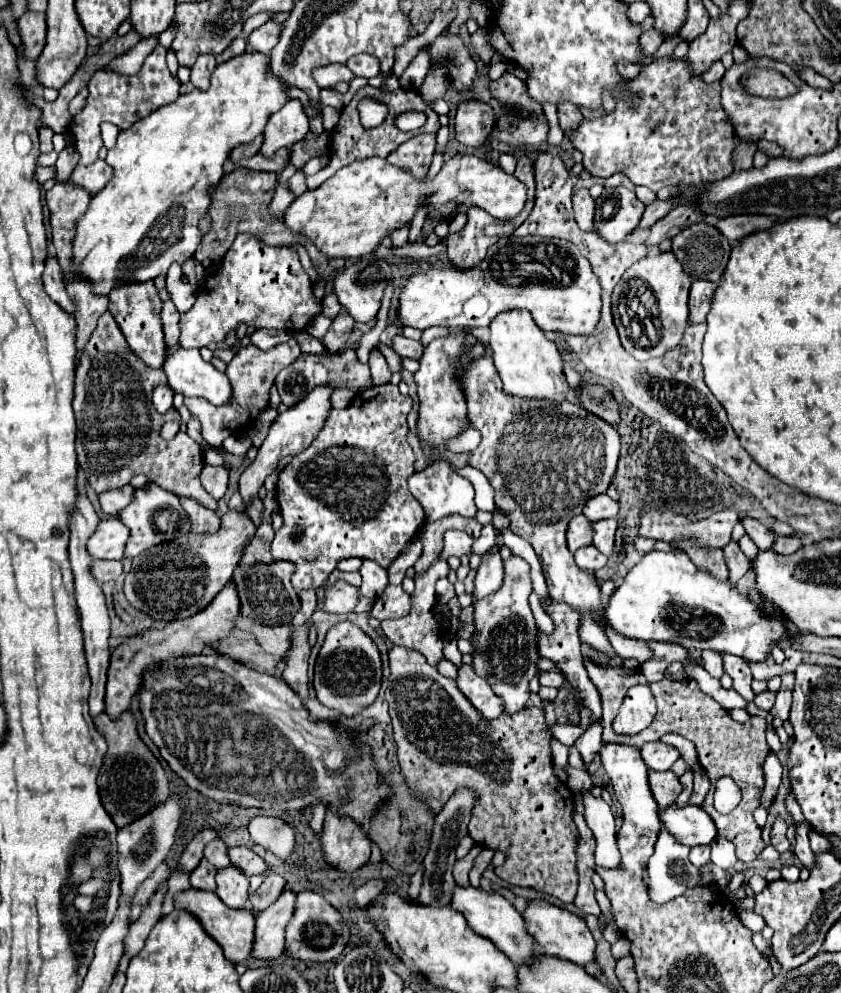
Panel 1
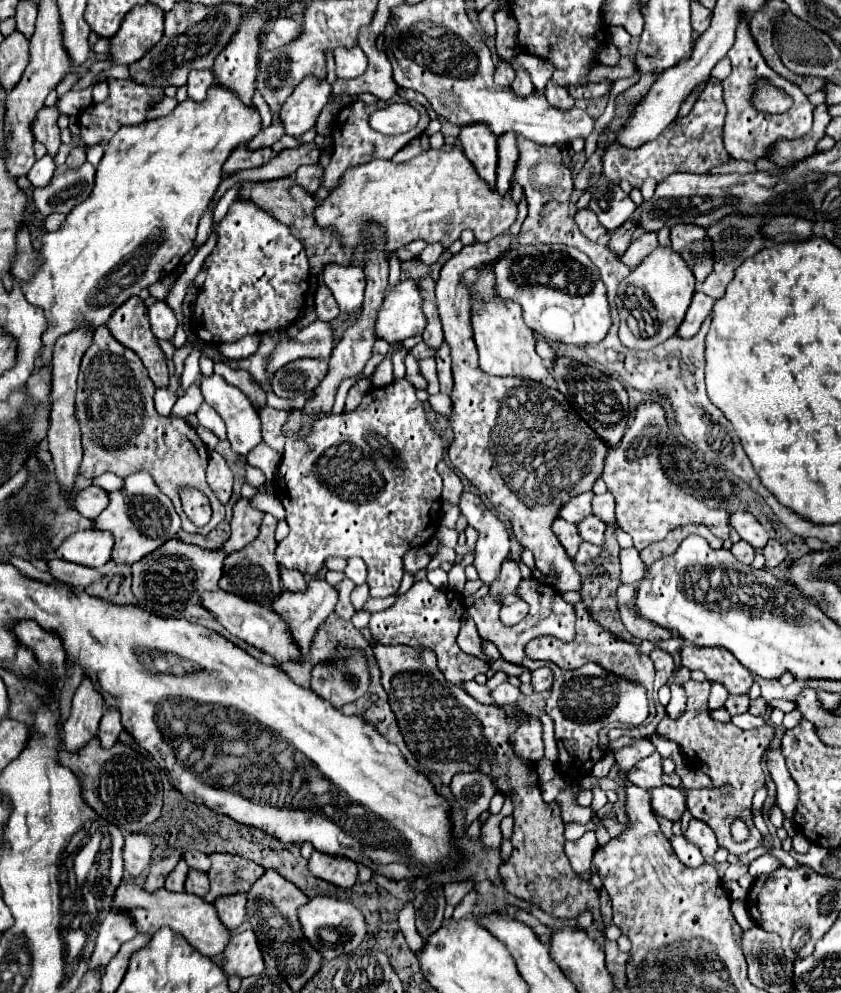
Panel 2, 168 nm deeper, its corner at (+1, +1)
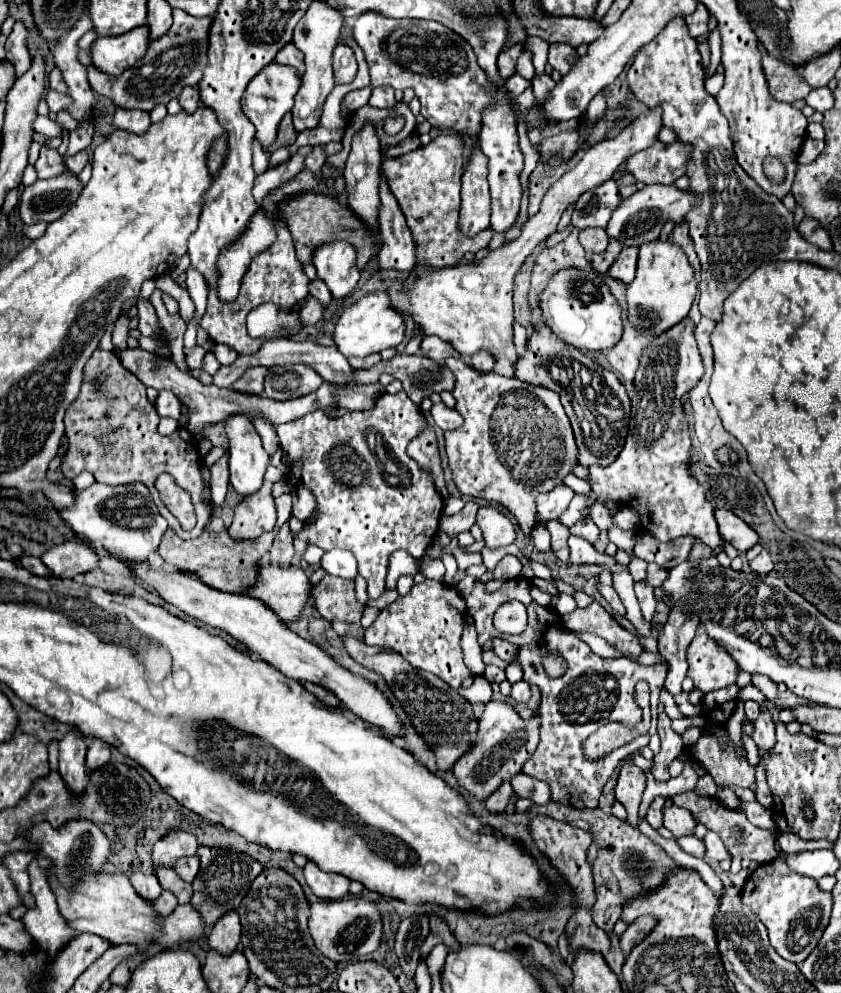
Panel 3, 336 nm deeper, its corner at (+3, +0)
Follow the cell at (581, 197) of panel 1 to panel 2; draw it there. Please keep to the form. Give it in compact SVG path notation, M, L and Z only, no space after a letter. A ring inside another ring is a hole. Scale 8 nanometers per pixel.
M589 208L579 210L579 212L575 214L575 222L577 222L581 234L587 236L591 242L597 242L597 238L607 232L603 226L599 226L599 222L595 220L595 214L593 214Z

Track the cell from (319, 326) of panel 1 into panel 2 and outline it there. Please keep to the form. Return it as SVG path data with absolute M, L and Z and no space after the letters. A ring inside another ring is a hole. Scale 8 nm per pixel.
M327 264L323 270L323 282L333 292L341 312L355 312L361 308L365 292L365 274L361 266Z

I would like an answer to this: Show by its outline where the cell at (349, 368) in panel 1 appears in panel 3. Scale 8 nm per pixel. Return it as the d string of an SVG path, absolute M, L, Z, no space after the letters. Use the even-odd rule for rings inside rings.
M295 363L269 369L265 377L265 397L287 401L313 393L321 385L321 375L317 375L309 365Z

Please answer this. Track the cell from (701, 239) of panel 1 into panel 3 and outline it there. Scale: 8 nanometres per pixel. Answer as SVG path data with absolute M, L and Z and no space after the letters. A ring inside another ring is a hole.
M679 225L679 227L675 227L675 229L671 231L671 235L669 235L669 241L675 243L675 245L679 245L679 247L685 251L685 255L687 255L687 259L689 259L693 271L699 273L699 271L701 271L701 265L699 265L697 253L695 253L693 239L689 237L689 227L687 227L687 225Z

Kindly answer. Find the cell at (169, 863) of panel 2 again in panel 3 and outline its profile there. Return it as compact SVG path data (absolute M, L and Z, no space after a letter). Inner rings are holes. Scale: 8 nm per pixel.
M171 831L167 837L159 839L153 845L153 867L165 865L173 867L179 857L195 855L197 853L197 839L185 831Z

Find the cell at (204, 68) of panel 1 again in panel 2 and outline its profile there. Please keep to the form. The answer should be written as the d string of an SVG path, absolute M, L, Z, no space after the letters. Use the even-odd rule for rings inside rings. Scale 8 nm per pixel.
M203 70L203 72L189 72L189 80L187 80L187 92L189 98L195 102L205 100L207 96L207 88L213 84L213 72L211 70Z

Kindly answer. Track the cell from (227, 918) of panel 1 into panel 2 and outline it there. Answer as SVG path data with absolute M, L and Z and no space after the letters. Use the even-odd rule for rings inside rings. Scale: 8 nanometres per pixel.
M121 882L115 890L111 908L125 912L133 920L137 932L147 934L147 936L153 936L163 926L171 928L177 936L183 936L203 956L217 956L219 952L223 952L223 944L227 944L227 940L231 938L227 928L223 928L219 924L219 916L217 916L213 904L207 904L203 898L191 896L187 892L181 892L181 894L167 892L167 890L147 892L137 884Z

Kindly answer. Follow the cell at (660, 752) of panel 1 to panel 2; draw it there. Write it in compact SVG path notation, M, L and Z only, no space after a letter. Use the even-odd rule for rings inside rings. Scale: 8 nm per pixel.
M653 752L651 756L639 760L627 772L629 782L635 784L635 786L639 786L639 788L645 788L645 790L661 786L663 784L661 776L663 776L663 770L661 770L661 756L659 756L659 752Z

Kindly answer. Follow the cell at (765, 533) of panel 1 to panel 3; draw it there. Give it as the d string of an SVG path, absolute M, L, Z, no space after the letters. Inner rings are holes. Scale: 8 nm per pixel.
M715 509L715 519L719 523L719 533L723 535L723 539L731 541L739 553L745 553L759 543L759 535L735 513L727 509Z

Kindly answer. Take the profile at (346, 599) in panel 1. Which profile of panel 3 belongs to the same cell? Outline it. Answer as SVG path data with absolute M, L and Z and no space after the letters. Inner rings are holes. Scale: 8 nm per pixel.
M263 561L259 581L253 589L247 591L247 595L263 601L285 623L293 623L301 617L305 603L313 599L311 589L313 583L303 573L303 569L295 565L281 569Z

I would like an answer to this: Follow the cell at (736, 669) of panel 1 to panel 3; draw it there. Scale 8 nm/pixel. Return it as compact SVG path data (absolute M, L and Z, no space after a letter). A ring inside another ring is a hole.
M701 627L697 629L697 635L689 645L687 661L689 661L687 677L691 677L695 687L705 693L735 685L737 681L739 675L737 663L725 649L711 641Z

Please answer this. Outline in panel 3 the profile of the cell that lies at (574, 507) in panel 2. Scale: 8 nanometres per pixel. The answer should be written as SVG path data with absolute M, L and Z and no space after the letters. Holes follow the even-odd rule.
M565 485L555 487L555 489L549 491L549 493L539 495L539 497L537 497L539 517L541 517L543 521L559 519L559 517L567 511L567 507L569 507L569 503L571 503L573 497L575 497L575 491L569 489L569 487L565 487Z

